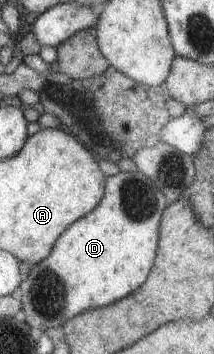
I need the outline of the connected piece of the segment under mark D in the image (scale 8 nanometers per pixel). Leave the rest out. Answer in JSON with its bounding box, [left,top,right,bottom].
[19,172,169,331]

